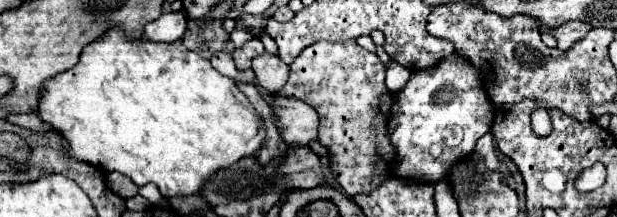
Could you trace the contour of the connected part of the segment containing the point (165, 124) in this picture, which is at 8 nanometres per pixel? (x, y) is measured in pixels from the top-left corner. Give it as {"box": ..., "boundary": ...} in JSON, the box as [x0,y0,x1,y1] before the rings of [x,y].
{"box":[37,27,265,199],"boundary":[[[111,27],[111,31],[107,31],[107,35],[101,35],[99,39],[95,39],[95,43],[91,43],[91,47],[85,47],[79,63],[71,71],[65,71],[63,75],[57,75],[55,79],[47,79],[47,87],[43,87],[43,99],[39,99],[37,115],[43,123],[51,125],[53,131],[63,135],[63,139],[69,147],[67,155],[71,155],[71,159],[83,159],[83,163],[91,163],[93,167],[99,167],[101,171],[107,171],[107,173],[119,171],[119,173],[131,177],[131,181],[139,187],[147,185],[147,183],[155,183],[167,199],[175,197],[175,195],[199,193],[203,183],[213,173],[217,173],[223,167],[231,167],[245,155],[253,155],[265,139],[265,129],[261,125],[257,111],[251,107],[249,99],[243,97],[243,93],[239,91],[239,87],[235,85],[233,79],[215,71],[211,67],[209,59],[199,57],[197,53],[189,51],[181,43],[155,43],[155,41],[147,41],[147,39],[127,39],[123,35],[123,27]]]}

